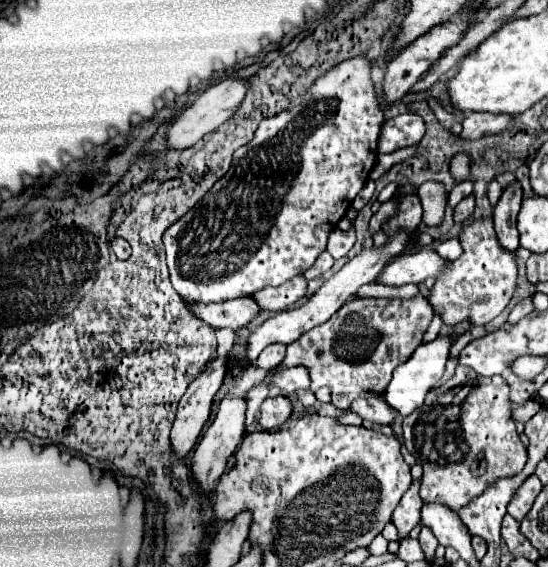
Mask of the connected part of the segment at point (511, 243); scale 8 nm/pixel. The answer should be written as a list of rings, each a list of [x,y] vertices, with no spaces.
[[[516,181],[508,189],[504,189],[498,205],[494,207],[494,229],[498,235],[498,243],[504,251],[516,253],[518,249],[518,231],[516,231],[516,215],[522,203],[522,189]]]

